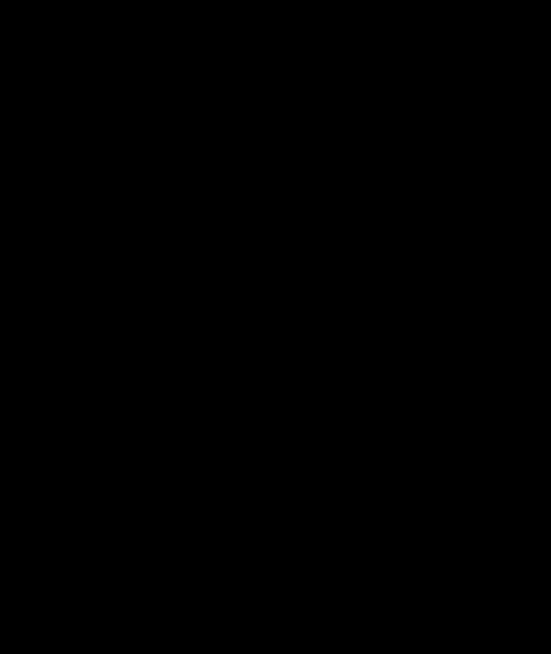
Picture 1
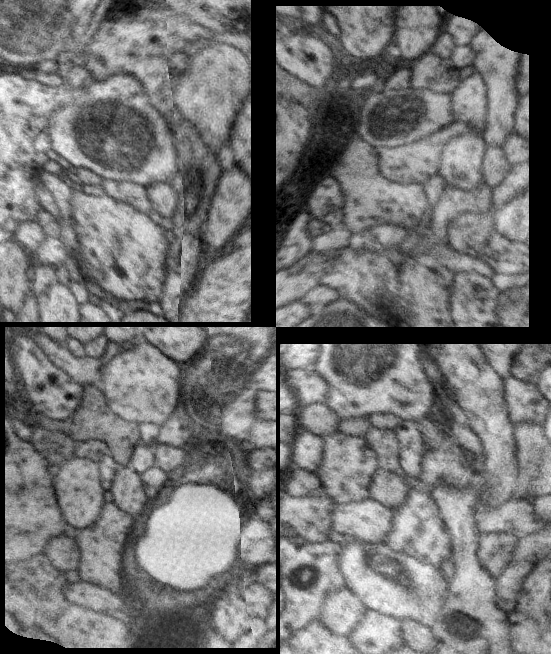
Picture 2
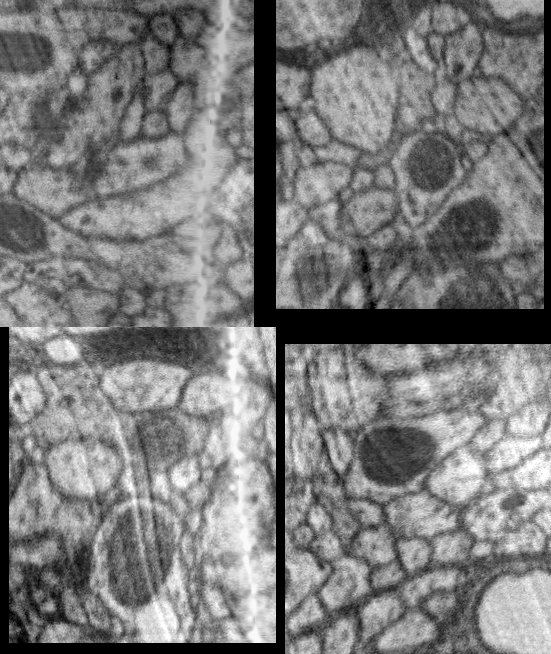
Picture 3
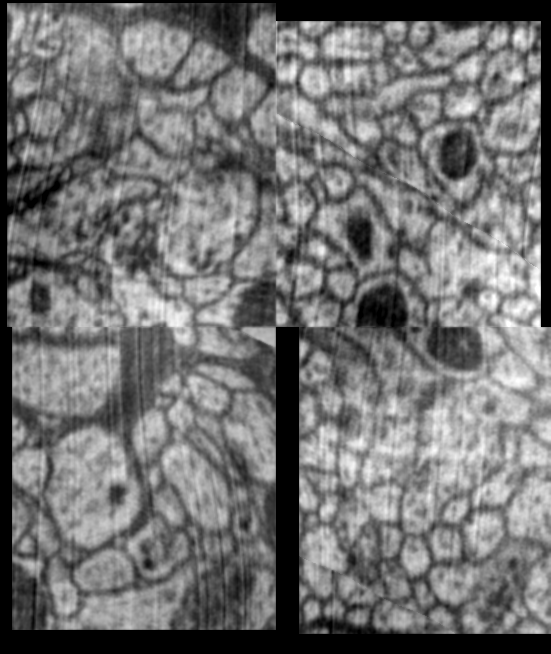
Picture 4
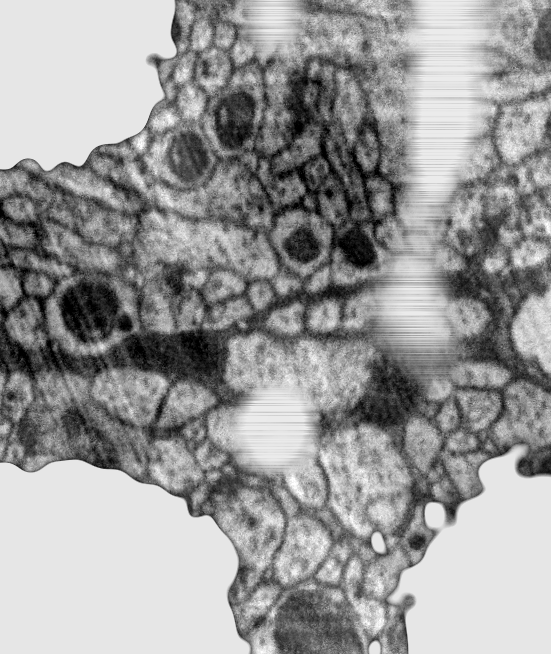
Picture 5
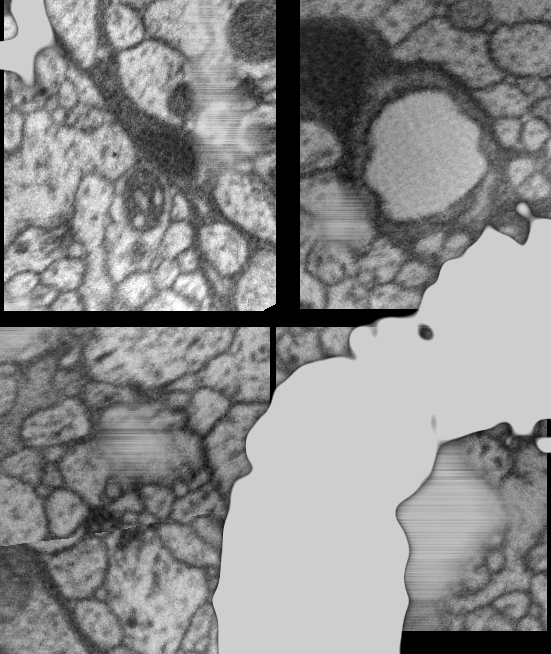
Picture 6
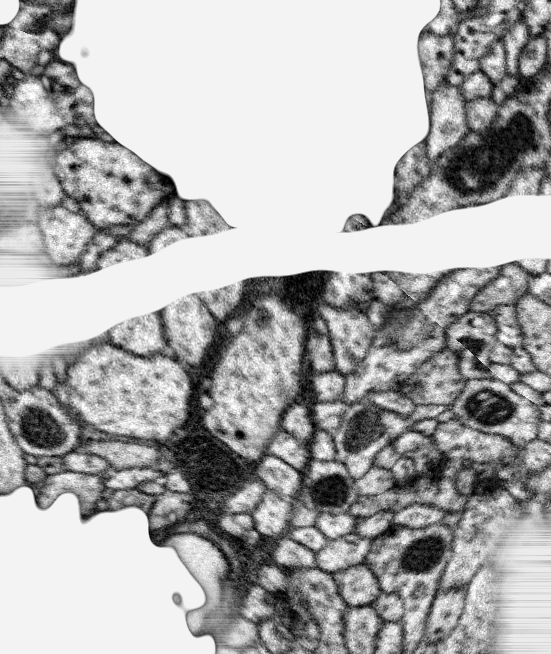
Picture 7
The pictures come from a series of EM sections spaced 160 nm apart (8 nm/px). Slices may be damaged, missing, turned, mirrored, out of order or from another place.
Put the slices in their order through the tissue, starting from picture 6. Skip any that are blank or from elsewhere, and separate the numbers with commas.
6, 2, 3, 7, 5, 4

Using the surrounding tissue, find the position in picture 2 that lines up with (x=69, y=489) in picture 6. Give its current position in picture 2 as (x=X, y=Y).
(x=102, y=340)

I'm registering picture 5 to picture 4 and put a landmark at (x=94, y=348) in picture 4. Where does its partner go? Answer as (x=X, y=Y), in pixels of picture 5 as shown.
(x=353, y=349)

